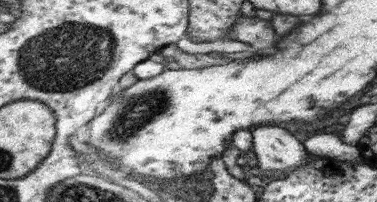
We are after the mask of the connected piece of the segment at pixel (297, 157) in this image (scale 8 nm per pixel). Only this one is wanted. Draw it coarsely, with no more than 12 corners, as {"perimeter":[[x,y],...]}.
{"perimeter":[[284,126],[253,130],[262,170],[298,170],[311,154]]}

